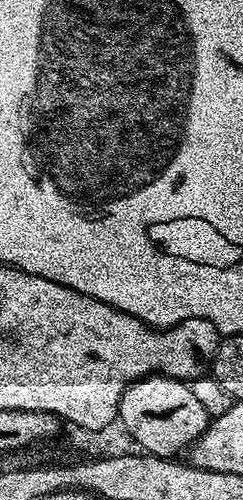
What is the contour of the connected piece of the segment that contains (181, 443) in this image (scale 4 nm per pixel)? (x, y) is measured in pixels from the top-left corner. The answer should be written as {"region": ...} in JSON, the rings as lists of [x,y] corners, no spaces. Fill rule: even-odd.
{"region":[[[150,374],[130,384],[123,392],[117,413],[120,425],[125,425],[126,432],[141,445],[138,447],[144,453],[170,460],[184,455],[211,421],[190,383],[180,378],[166,378],[164,374]]]}

